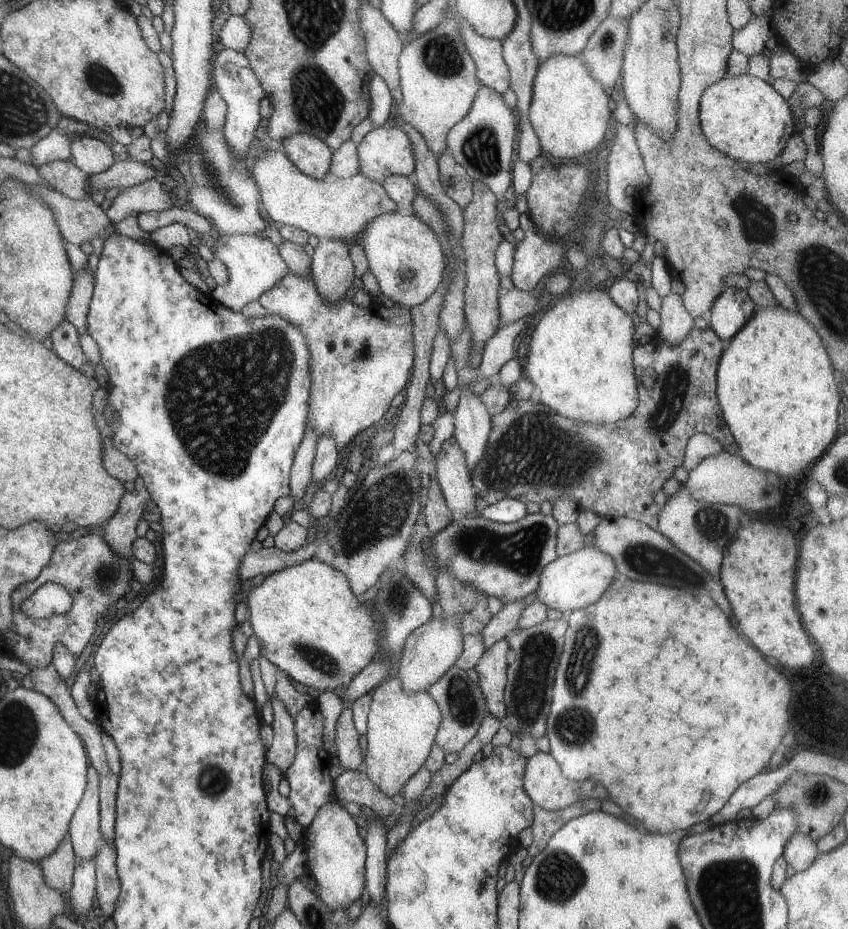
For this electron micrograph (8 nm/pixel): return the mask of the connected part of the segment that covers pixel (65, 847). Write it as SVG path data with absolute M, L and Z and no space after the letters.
M66 835L57 849L37 864L42 869L42 876L48 888L68 894L72 886L75 862L77 860L71 842Z

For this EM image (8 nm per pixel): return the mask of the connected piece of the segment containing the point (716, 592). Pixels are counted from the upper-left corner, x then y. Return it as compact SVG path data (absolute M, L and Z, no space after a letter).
M626 517L601 519L592 532L595 537L595 548L611 556L618 577L639 583L656 583L674 587L693 595L705 594L727 616L735 630L738 629L737 622L724 596L722 585L717 578L713 578L697 562L682 554L661 532Z

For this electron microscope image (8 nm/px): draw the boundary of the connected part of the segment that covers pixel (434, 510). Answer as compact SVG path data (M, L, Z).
M432 473L429 488L424 492L424 496L425 508L422 515L426 519L425 528L433 536L452 522L452 513L447 509L439 484Z

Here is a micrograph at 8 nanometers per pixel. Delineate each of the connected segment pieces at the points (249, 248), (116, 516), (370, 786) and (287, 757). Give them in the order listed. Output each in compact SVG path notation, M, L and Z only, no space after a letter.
M220 234L212 246L213 257L226 269L228 280L225 285L217 285L210 296L222 306L234 312L255 301L273 284L276 284L289 270L278 254L278 248L264 237L257 235L223 235Z
M137 478L135 490L124 492L118 502L116 512L103 524L104 540L110 544L110 548L125 559L132 556L132 543L136 540L136 527L142 519L143 504L150 500L144 483Z
M345 769L333 784L333 798L337 802L352 803L359 807L366 806L377 816L387 817L397 811L391 797L386 796L373 784L362 769Z
M273 694L269 698L272 708L271 729L273 730L273 742L266 750L266 762L274 764L282 774L293 763L297 749L294 736L294 719L289 716L285 706Z

